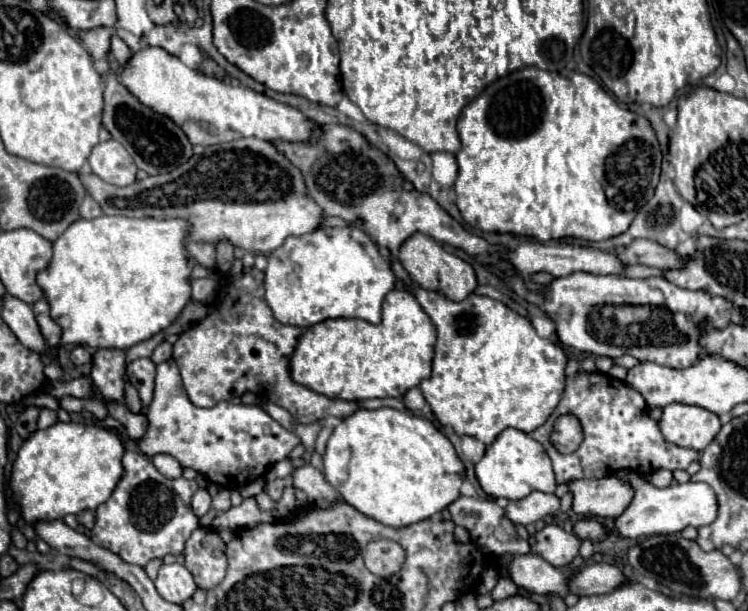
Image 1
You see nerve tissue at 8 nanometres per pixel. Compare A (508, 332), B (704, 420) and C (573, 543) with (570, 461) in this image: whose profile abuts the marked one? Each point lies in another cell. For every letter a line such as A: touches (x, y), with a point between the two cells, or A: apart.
A: touches (560, 398)
B: touches (674, 443)
C: apart

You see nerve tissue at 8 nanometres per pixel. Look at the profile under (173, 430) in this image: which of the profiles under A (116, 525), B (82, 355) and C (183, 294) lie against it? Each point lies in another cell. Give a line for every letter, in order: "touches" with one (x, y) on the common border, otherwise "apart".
A: touches (142, 453)
B: apart
C: apart

